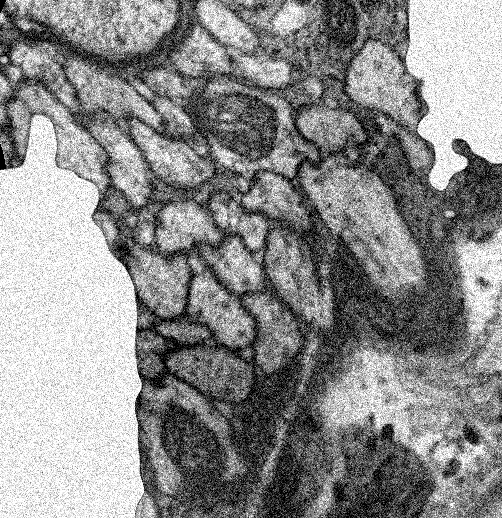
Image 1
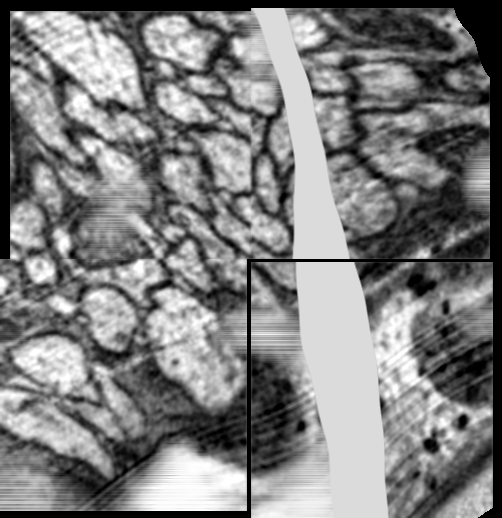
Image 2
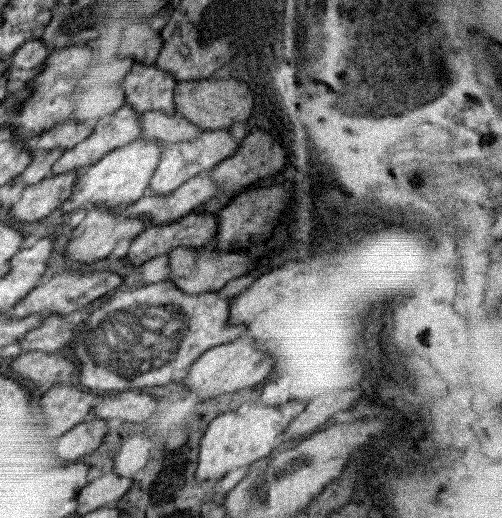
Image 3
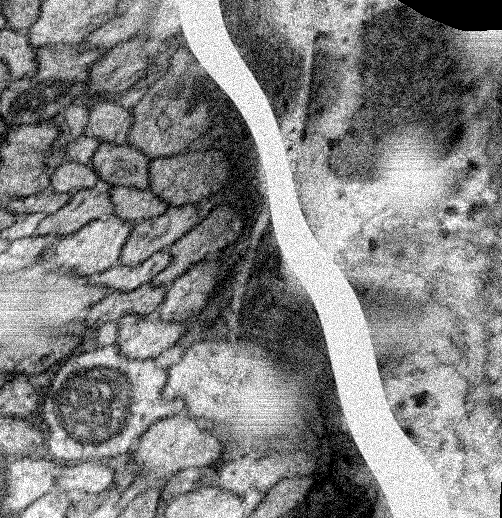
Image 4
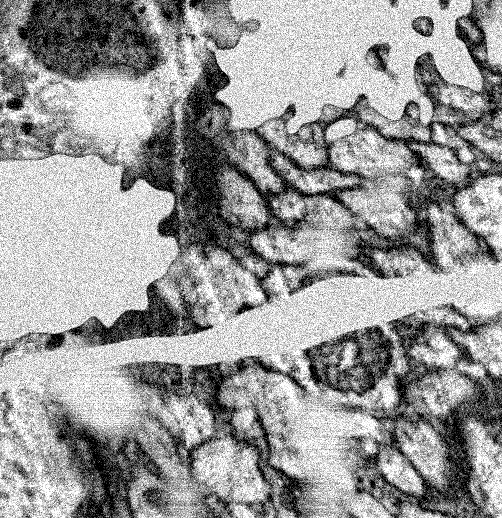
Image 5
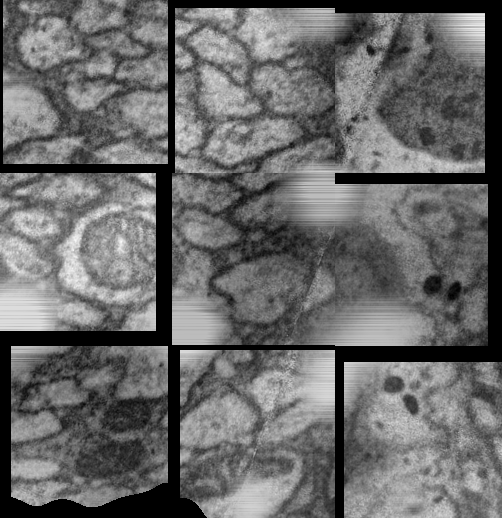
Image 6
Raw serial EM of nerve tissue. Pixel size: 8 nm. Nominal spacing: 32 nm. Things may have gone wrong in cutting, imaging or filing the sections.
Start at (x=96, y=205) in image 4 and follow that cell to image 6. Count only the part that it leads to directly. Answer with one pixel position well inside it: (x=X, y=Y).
(x=159, y=70)

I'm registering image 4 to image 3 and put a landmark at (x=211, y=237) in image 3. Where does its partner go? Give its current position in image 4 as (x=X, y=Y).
(x=161, y=303)

